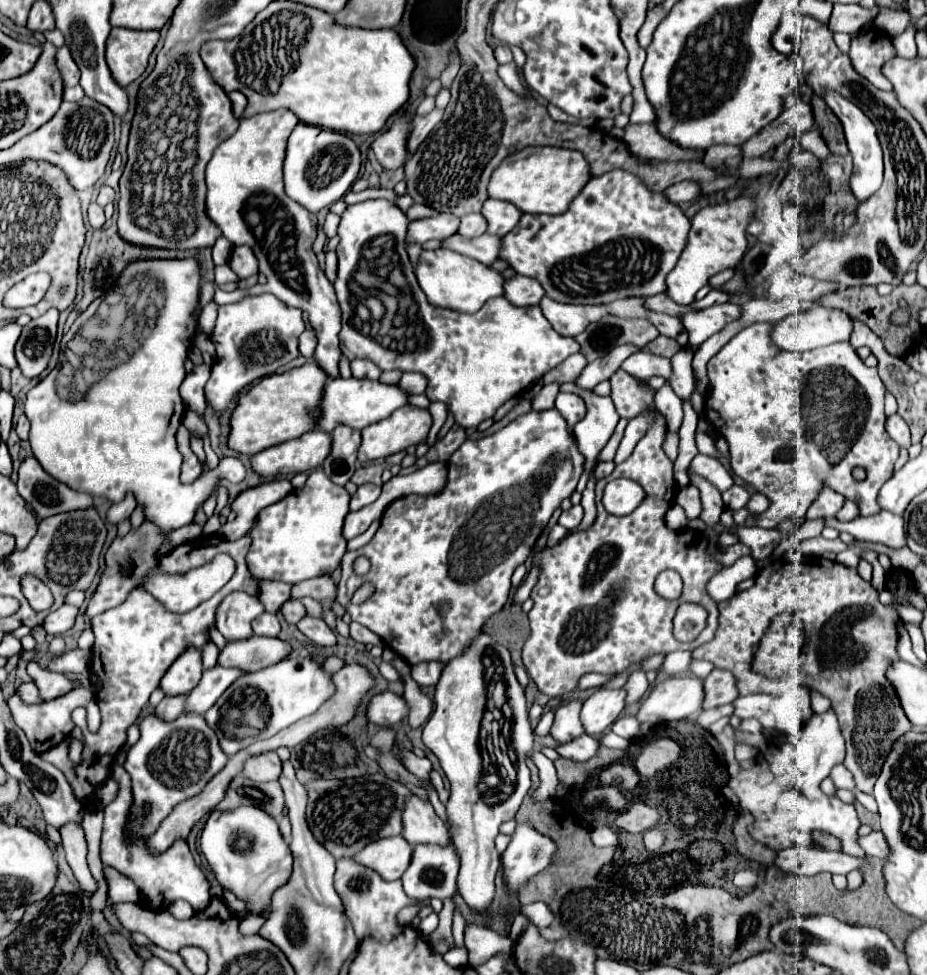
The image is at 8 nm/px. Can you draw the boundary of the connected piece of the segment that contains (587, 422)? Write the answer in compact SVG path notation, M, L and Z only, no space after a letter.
M563 384L561 390L581 396L587 408L585 416L573 426L573 434L577 438L579 450L585 456L585 472L576 487L577 492L582 492L587 484L589 472L595 468L595 460L601 448L611 438L619 418L617 418L611 396L597 396L593 390L583 390L577 384Z

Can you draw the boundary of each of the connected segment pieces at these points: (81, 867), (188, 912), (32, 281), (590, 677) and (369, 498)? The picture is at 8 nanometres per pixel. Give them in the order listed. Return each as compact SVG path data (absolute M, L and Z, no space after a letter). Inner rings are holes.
M67 826L65 830L61 830L61 838L63 838L63 848L67 854L67 862L77 878L77 882L81 884L83 892L87 894L95 894L97 890L97 882L89 872L87 866L87 842L85 842L85 834L81 826Z
M175 900L171 906L169 906L169 912L177 918L177 920L187 920L195 914L195 910L185 902L185 900Z
M31 274L19 284L15 284L3 298L5 308L25 308L37 304L45 290L49 288L49 276L47 274Z
M585 674L579 678L577 682L577 690L585 690L585 688L597 688L601 684L607 684L613 676L601 676L601 674Z
M363 484L357 488L357 492L353 494L351 498L351 510L361 510L363 506L367 504L373 504L381 494L381 486L375 486L375 484Z

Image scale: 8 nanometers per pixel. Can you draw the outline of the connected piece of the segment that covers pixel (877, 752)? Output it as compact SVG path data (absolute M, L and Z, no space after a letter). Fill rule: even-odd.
M805 556L803 562L775 560L757 572L755 584L749 590L717 606L719 628L715 638L697 646L693 658L709 660L717 668L729 670L737 678L739 696L767 692L769 688L769 678L753 674L749 666L771 618L775 618L777 612L795 612L801 618L811 616L805 644L803 686L831 698L847 746L843 764L853 774L855 788L871 792L889 746L893 746L897 736L911 730L911 722L899 708L897 696L885 678L889 662L899 660L895 650L897 610L883 606L871 584L865 582L855 568L819 556Z

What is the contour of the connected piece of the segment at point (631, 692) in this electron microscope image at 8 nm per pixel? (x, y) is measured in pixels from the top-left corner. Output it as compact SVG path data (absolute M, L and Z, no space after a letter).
M633 672L627 678L625 692L627 692L627 704L637 704L649 690L649 682L645 678L645 672Z

